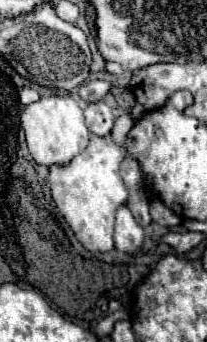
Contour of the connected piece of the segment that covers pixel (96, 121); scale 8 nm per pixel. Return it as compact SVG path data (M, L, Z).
M105 101L87 103L83 107L83 115L85 115L87 129L91 133L95 133L95 135L107 135L111 131L111 127L113 127L115 113L113 113L113 109Z

